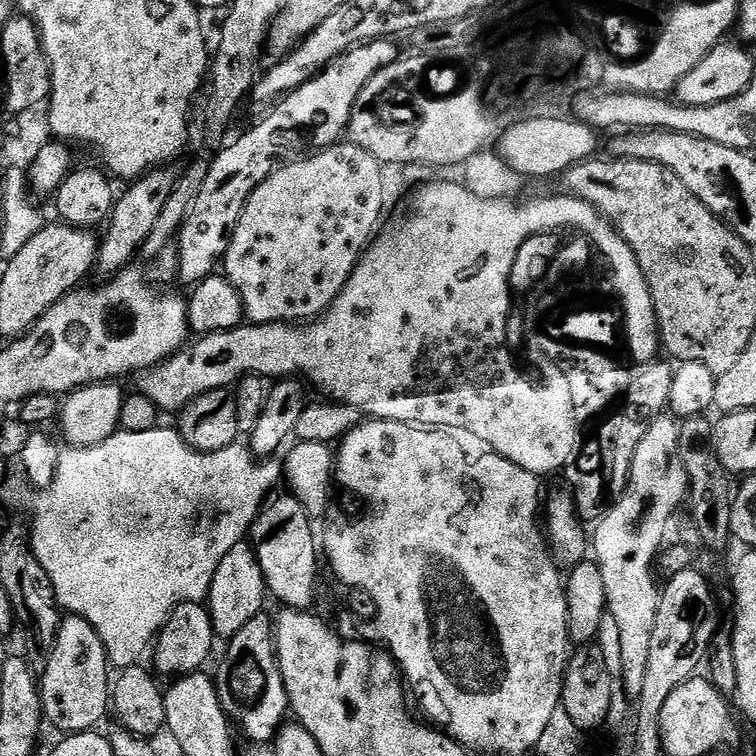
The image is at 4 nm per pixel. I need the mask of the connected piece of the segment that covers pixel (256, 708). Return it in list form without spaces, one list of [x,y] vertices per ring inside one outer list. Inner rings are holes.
[[[261,614],[250,618],[250,622],[246,622],[246,626],[242,626],[242,630],[238,630],[238,634],[234,634],[227,644],[224,661],[220,669],[214,672],[222,710],[238,729],[239,735],[241,732],[256,744],[271,745],[290,712],[280,663],[276,660],[273,617]]]

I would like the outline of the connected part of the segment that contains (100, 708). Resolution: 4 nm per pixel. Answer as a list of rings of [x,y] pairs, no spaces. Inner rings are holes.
[[[68,614],[60,621],[60,629],[58,630],[58,638],[54,642],[54,650],[48,659],[46,670],[39,677],[40,682],[40,701],[44,707],[44,719],[49,725],[60,731],[60,734],[75,734],[77,732],[91,732],[97,727],[96,723],[103,718],[104,715],[109,715],[110,712],[110,676],[108,680],[108,672],[110,673],[110,665],[108,663],[108,655],[102,646],[102,638],[98,638],[98,630],[94,630],[94,626],[90,626],[90,622],[86,622],[86,618],[78,618],[77,616]]]

